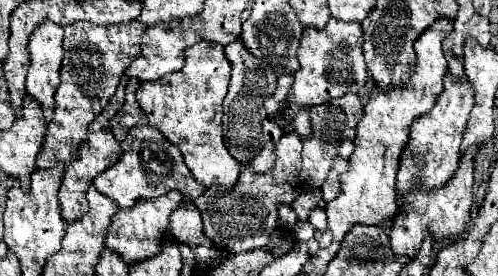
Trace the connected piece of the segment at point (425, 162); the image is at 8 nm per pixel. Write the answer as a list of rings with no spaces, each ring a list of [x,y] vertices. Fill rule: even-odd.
[[[447,72],[443,78],[443,92],[439,94],[435,106],[431,112],[415,118],[415,124],[411,124],[411,138],[407,148],[403,150],[403,158],[401,158],[401,168],[397,172],[397,204],[401,202],[401,194],[409,192],[411,188],[419,186],[419,188],[439,188],[445,186],[445,182],[453,176],[457,164],[459,164],[459,156],[461,156],[461,138],[463,138],[463,130],[467,126],[469,120],[469,112],[473,106],[473,90],[471,84],[467,82],[467,78],[463,78],[463,82],[455,82],[455,78],[451,78],[451,74]]]

